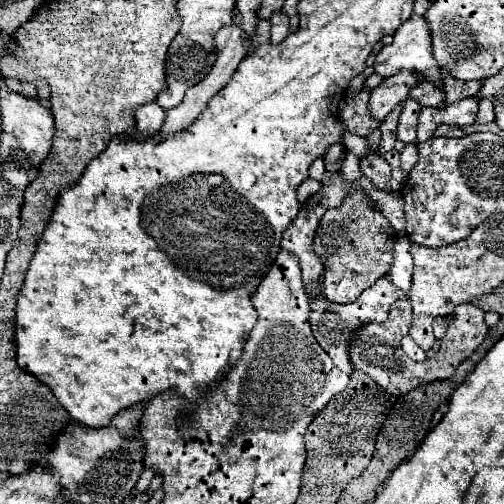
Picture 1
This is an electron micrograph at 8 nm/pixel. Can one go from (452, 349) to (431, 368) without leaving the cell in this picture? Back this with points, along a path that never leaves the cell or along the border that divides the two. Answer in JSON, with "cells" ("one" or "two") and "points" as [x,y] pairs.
{"cells":"one","points":[[444,362]]}

